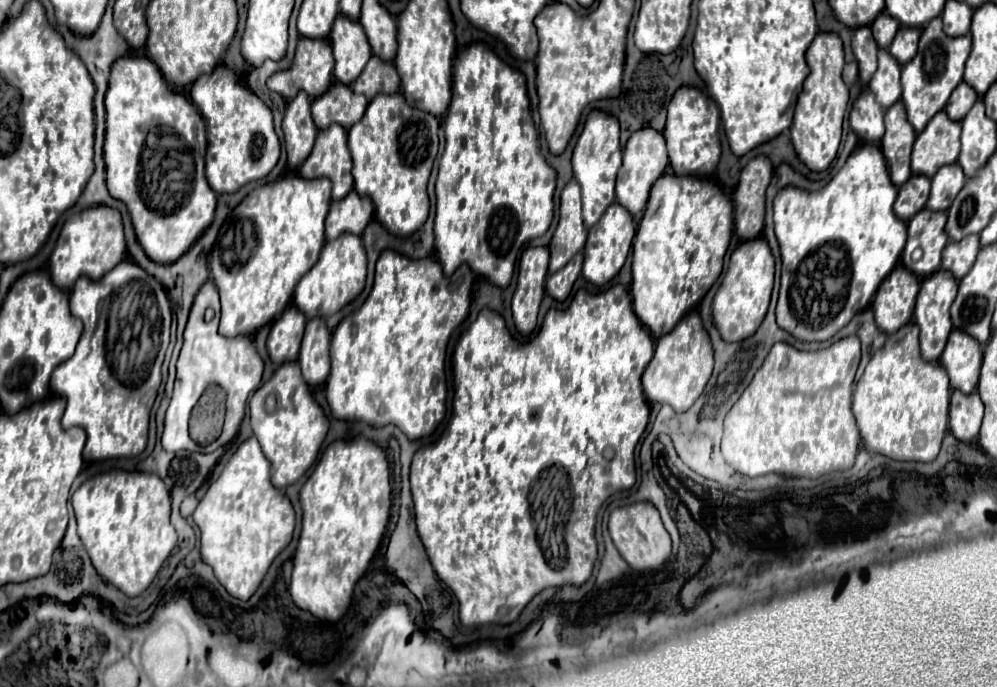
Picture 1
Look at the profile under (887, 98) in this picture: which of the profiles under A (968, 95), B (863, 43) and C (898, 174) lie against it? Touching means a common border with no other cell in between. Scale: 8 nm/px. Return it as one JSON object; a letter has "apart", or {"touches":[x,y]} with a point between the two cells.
{"A":"apart","B":{"touches":[875,69]},"C":{"touches":[892,104]}}

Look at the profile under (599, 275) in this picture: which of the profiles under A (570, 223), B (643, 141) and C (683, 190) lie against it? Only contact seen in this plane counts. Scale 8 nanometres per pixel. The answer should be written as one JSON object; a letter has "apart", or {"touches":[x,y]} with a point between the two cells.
{"A":{"touches":[585,241]},"B":{"touches":[625,208]},"C":{"touches":[634,236]}}

